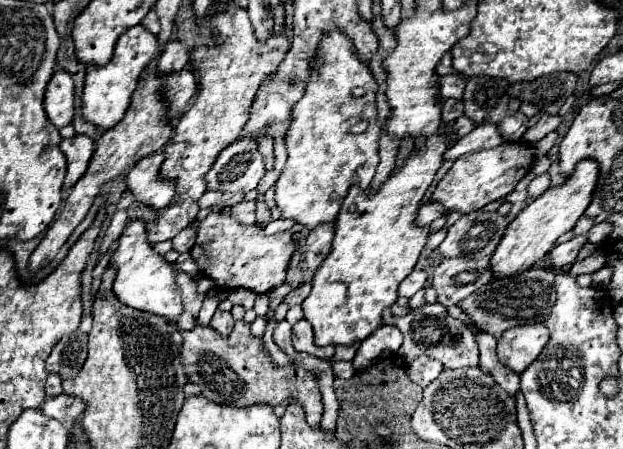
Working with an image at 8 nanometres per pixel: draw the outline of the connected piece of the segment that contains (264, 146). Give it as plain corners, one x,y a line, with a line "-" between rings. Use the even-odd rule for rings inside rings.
262,136
263,140
260,140
258,150
261,154
265,156
265,169
270,170
274,166
275,158
274,158
274,148
273,148
273,140
272,138
268,138
268,136

